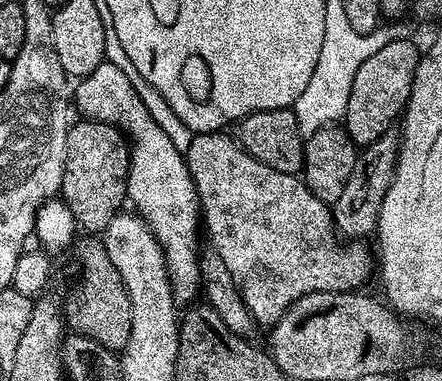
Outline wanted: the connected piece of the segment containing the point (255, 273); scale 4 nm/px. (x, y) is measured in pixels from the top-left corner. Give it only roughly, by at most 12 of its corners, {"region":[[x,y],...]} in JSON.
{"region":[[228,132],[185,162],[258,326],[375,273],[298,174]]}

